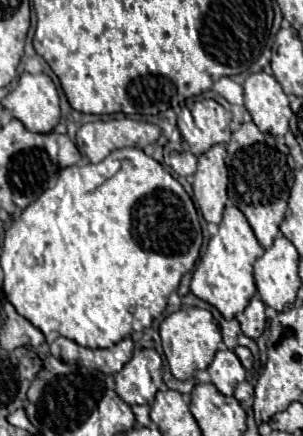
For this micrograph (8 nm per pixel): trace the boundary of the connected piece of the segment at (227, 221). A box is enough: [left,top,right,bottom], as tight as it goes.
[190,206,264,320]

